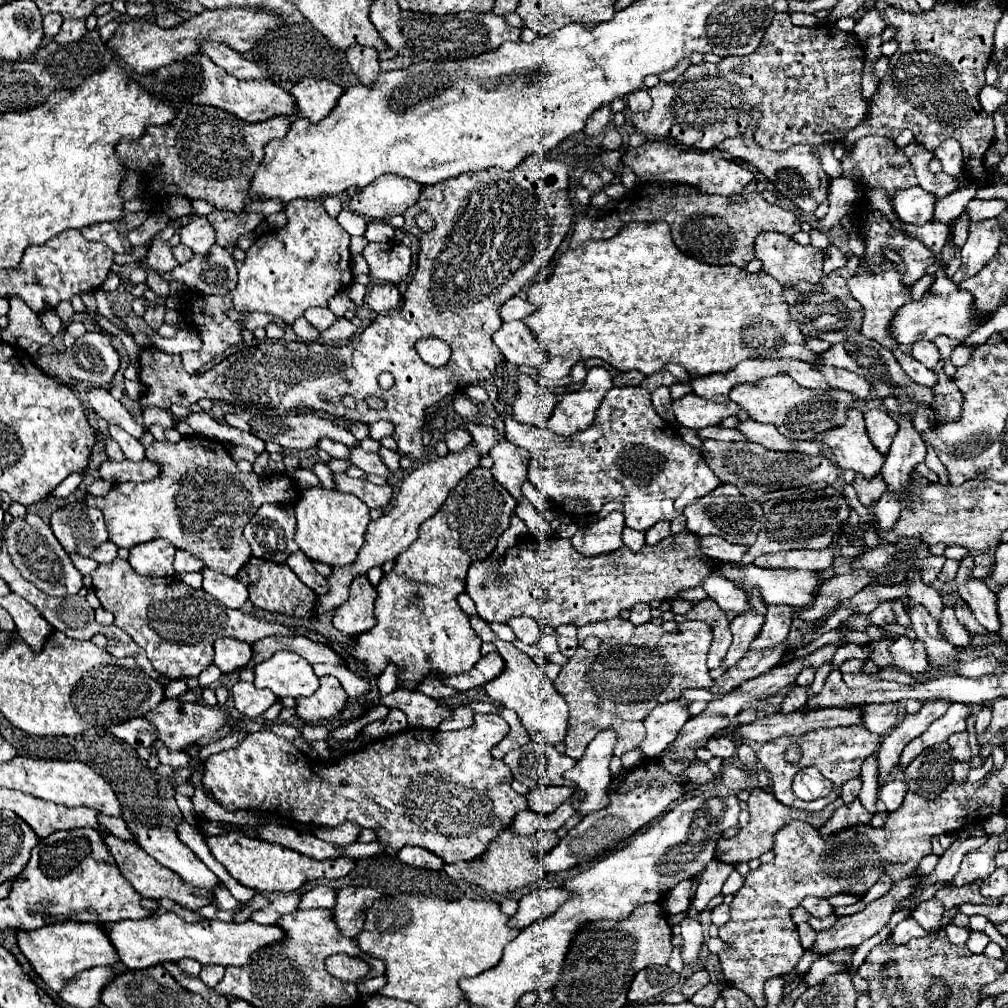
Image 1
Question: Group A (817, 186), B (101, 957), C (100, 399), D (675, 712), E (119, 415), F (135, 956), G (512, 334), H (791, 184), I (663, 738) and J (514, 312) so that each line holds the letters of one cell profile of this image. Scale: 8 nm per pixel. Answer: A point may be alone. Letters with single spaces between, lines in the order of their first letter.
A H
B
C E
D I
F
G
J

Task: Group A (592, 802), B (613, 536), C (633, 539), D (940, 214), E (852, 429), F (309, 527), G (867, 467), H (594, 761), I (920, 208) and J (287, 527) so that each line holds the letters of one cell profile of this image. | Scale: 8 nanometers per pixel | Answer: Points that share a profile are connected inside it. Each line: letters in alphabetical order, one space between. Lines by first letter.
A H
B
C
D
E G
F
I
J

